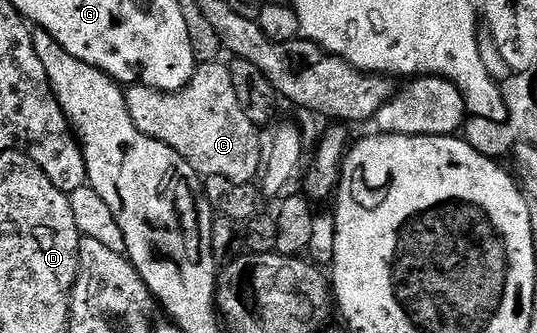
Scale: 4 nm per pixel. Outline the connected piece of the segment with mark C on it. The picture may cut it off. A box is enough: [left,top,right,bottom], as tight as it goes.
[126,62,261,183]

